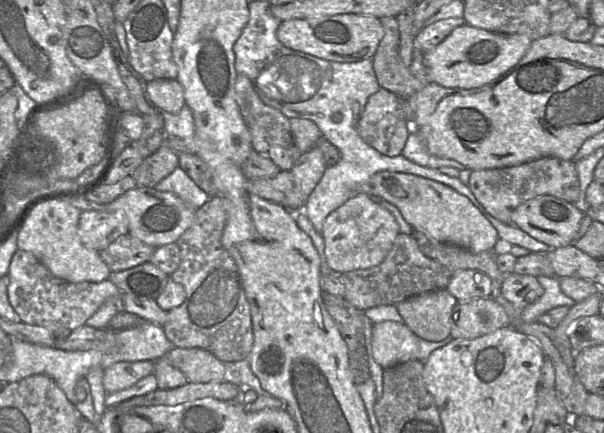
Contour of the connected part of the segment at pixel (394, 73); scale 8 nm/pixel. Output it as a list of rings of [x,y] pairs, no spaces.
[[[396,17],[380,19],[384,36],[372,57],[373,70],[380,87],[407,99],[423,84],[405,67],[399,56],[399,28]]]

